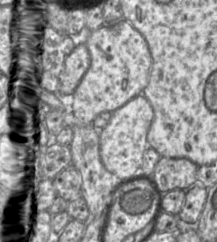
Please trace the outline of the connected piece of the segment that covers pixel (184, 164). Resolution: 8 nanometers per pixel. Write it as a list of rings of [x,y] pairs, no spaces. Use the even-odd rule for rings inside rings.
[[[161,157],[152,177],[160,193],[180,189],[187,190],[196,184],[198,166],[186,158]]]

